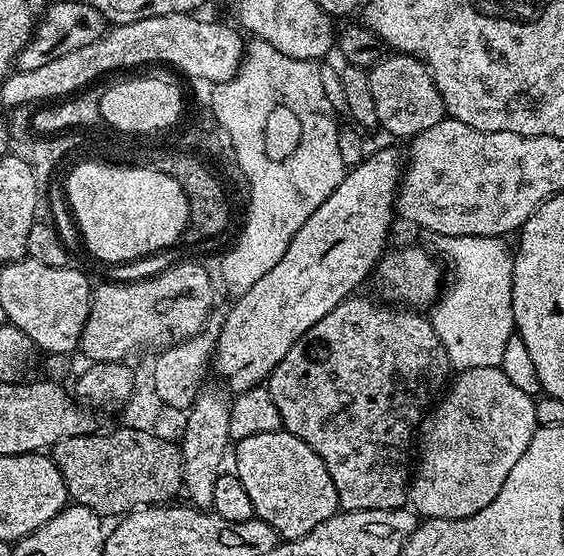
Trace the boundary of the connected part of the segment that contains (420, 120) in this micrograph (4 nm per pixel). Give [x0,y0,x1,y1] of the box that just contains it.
[369,52,446,140]

